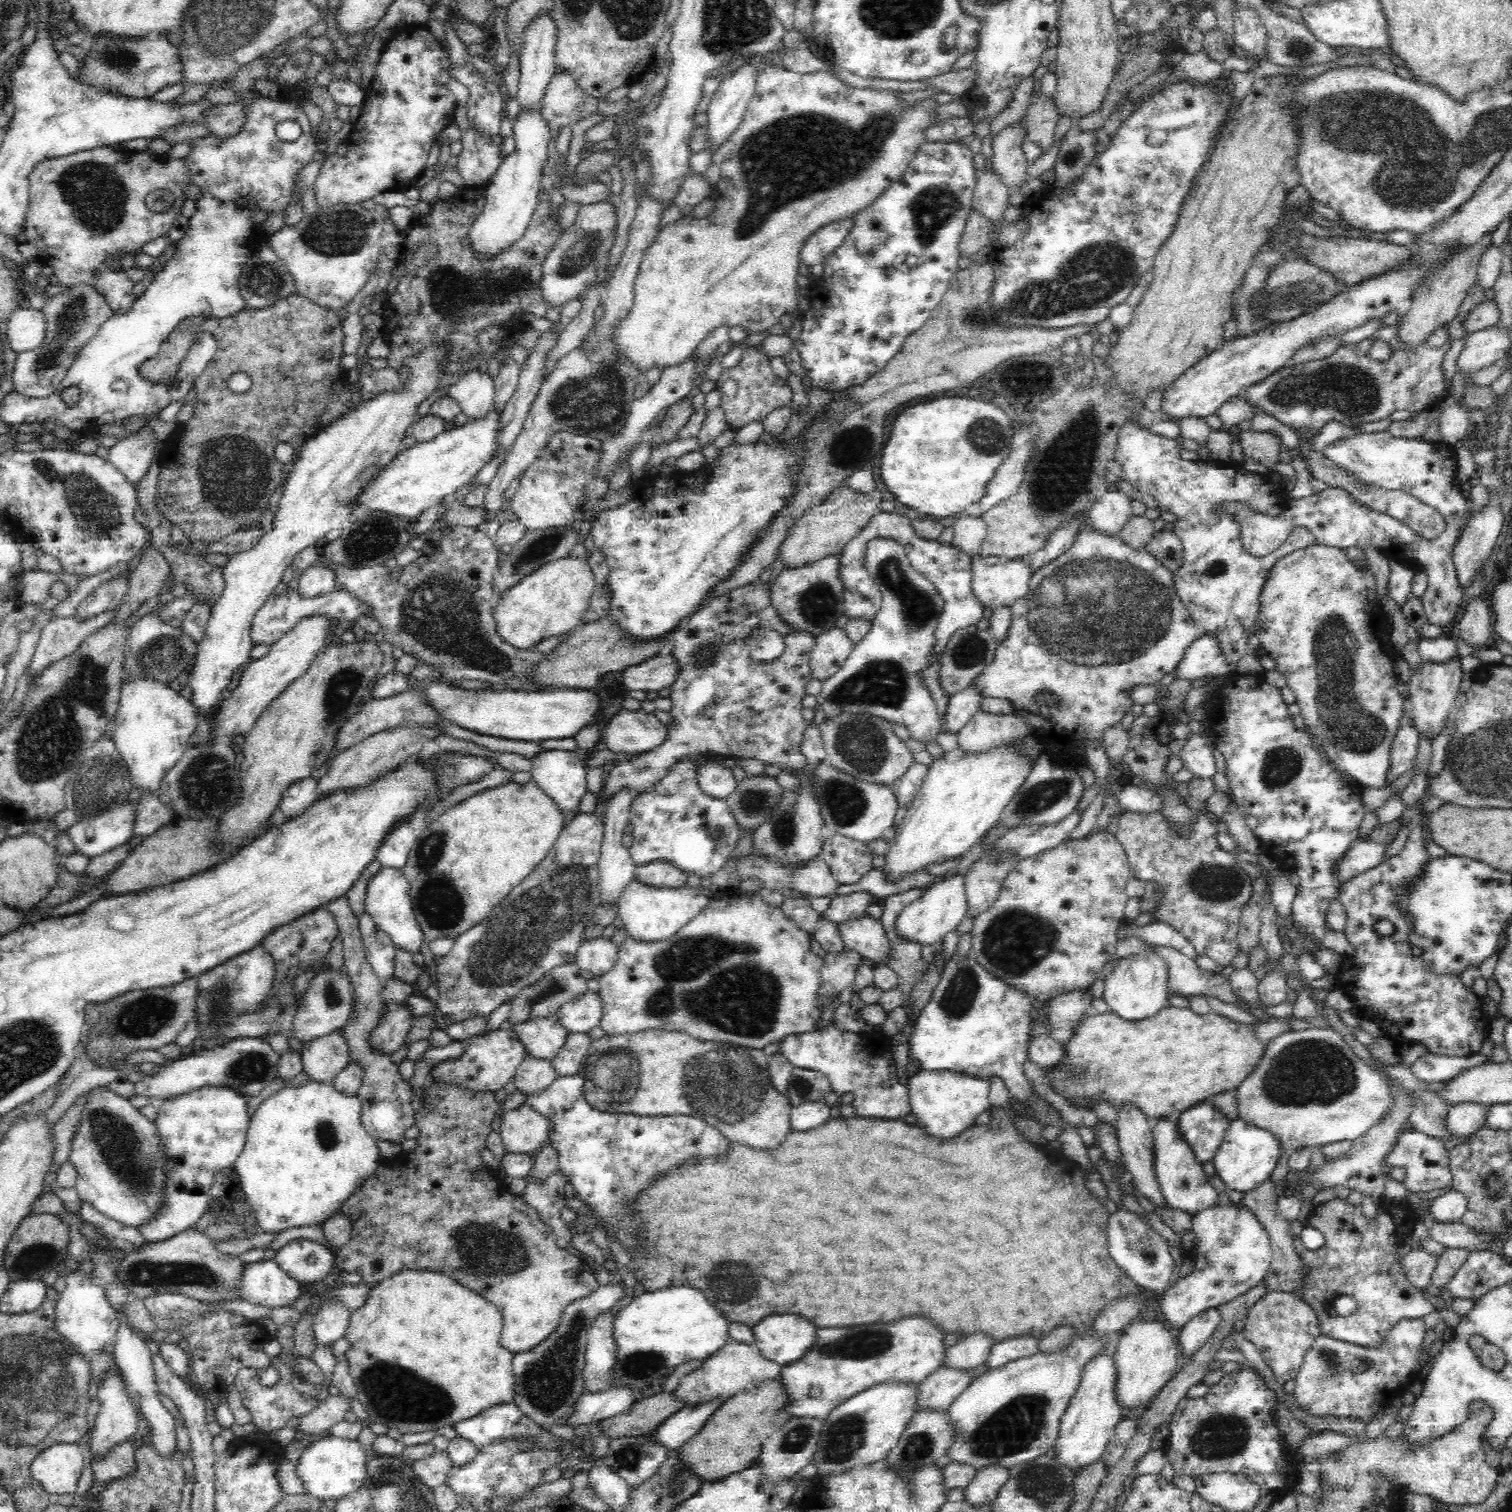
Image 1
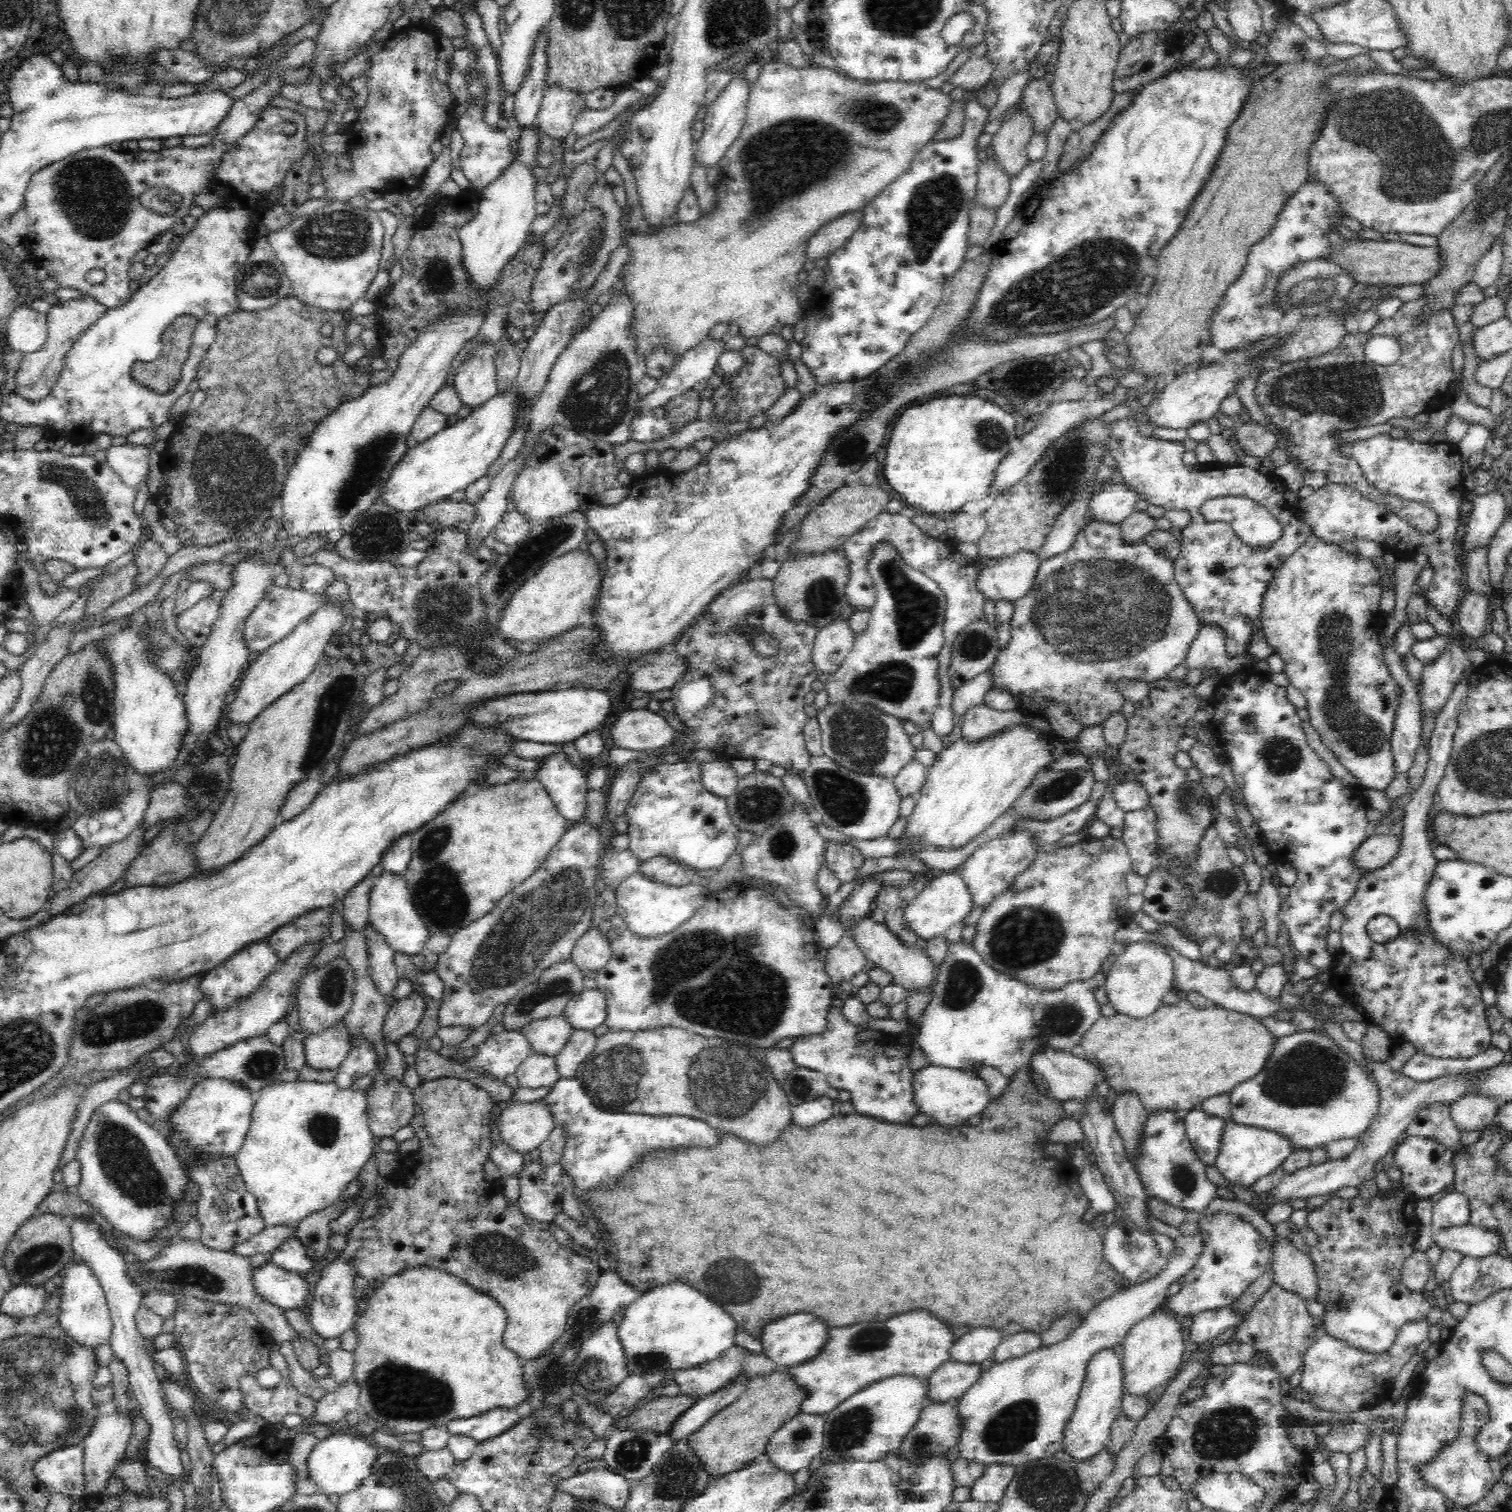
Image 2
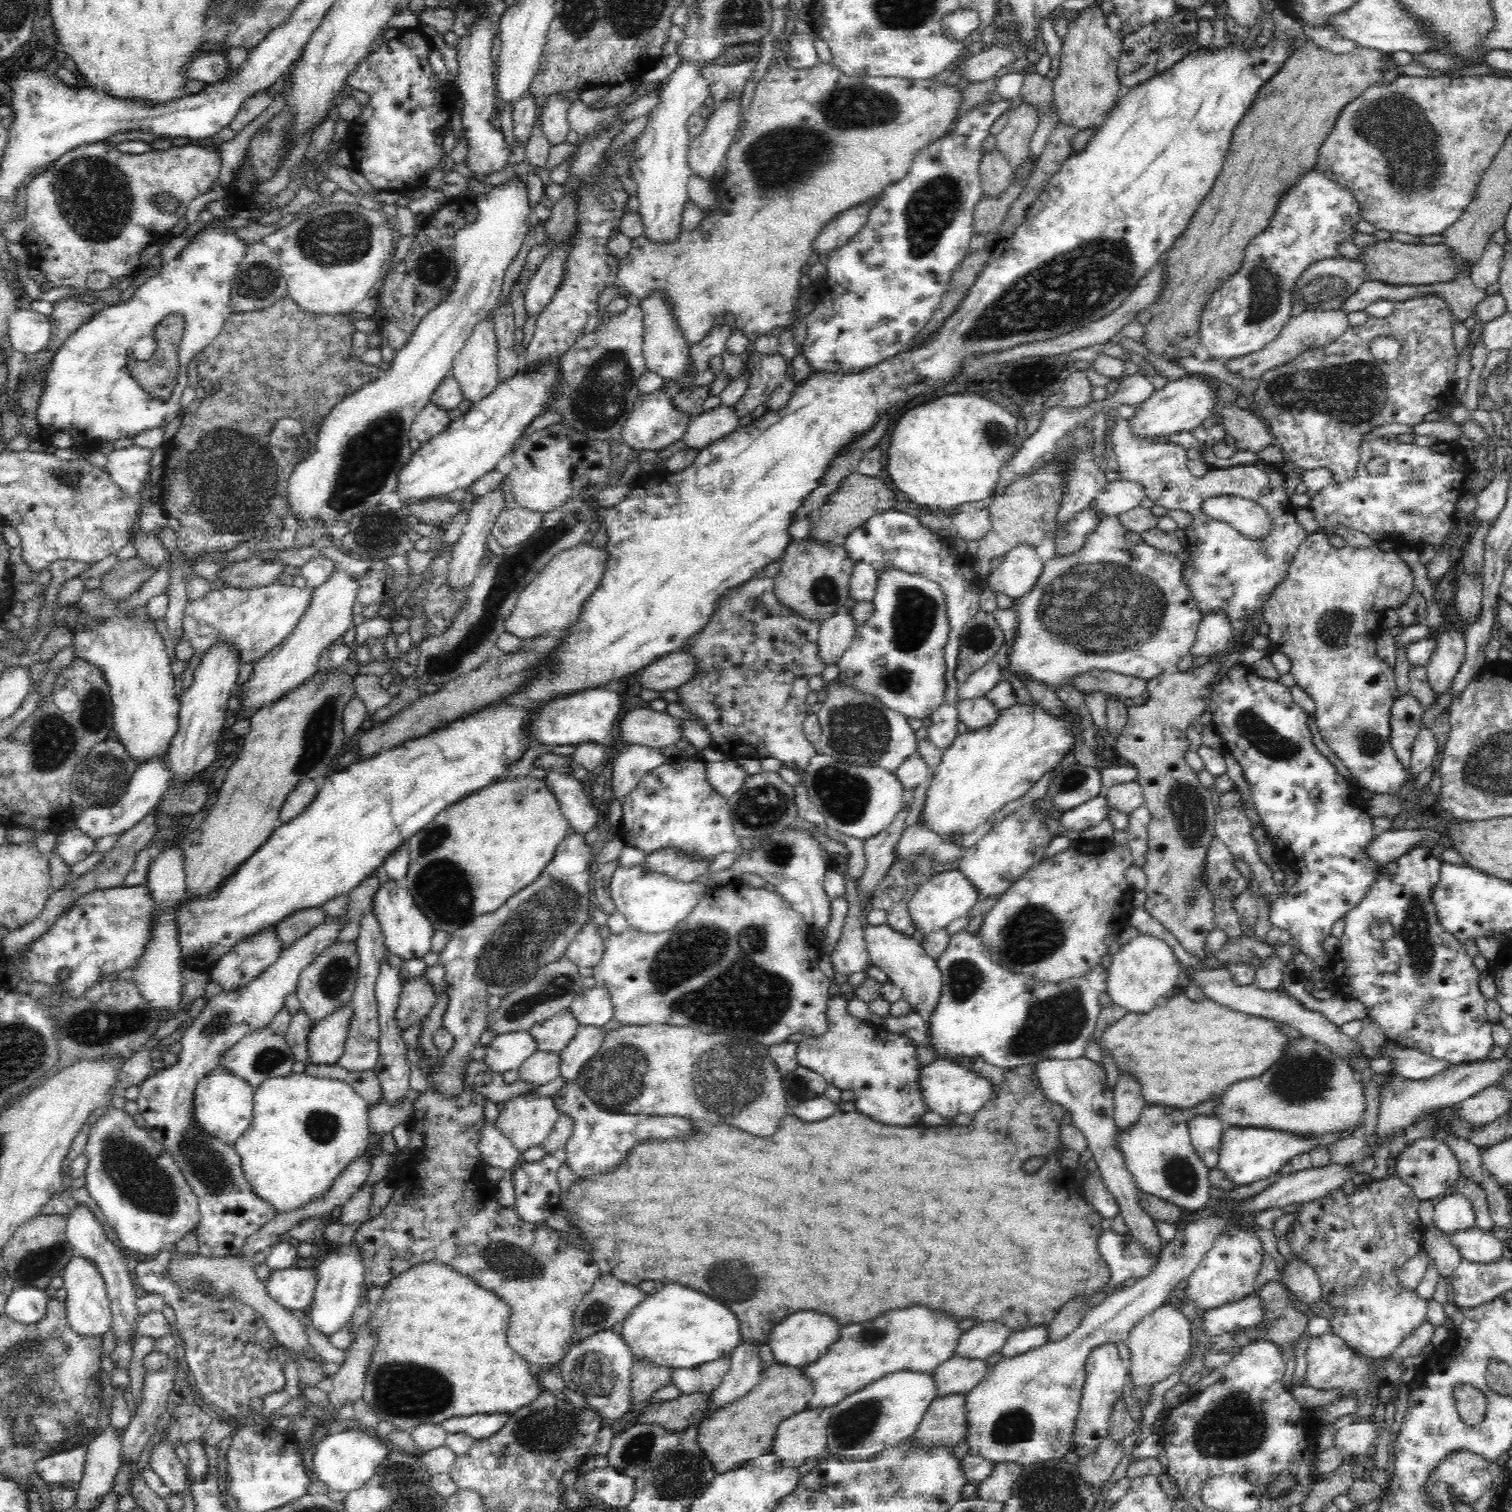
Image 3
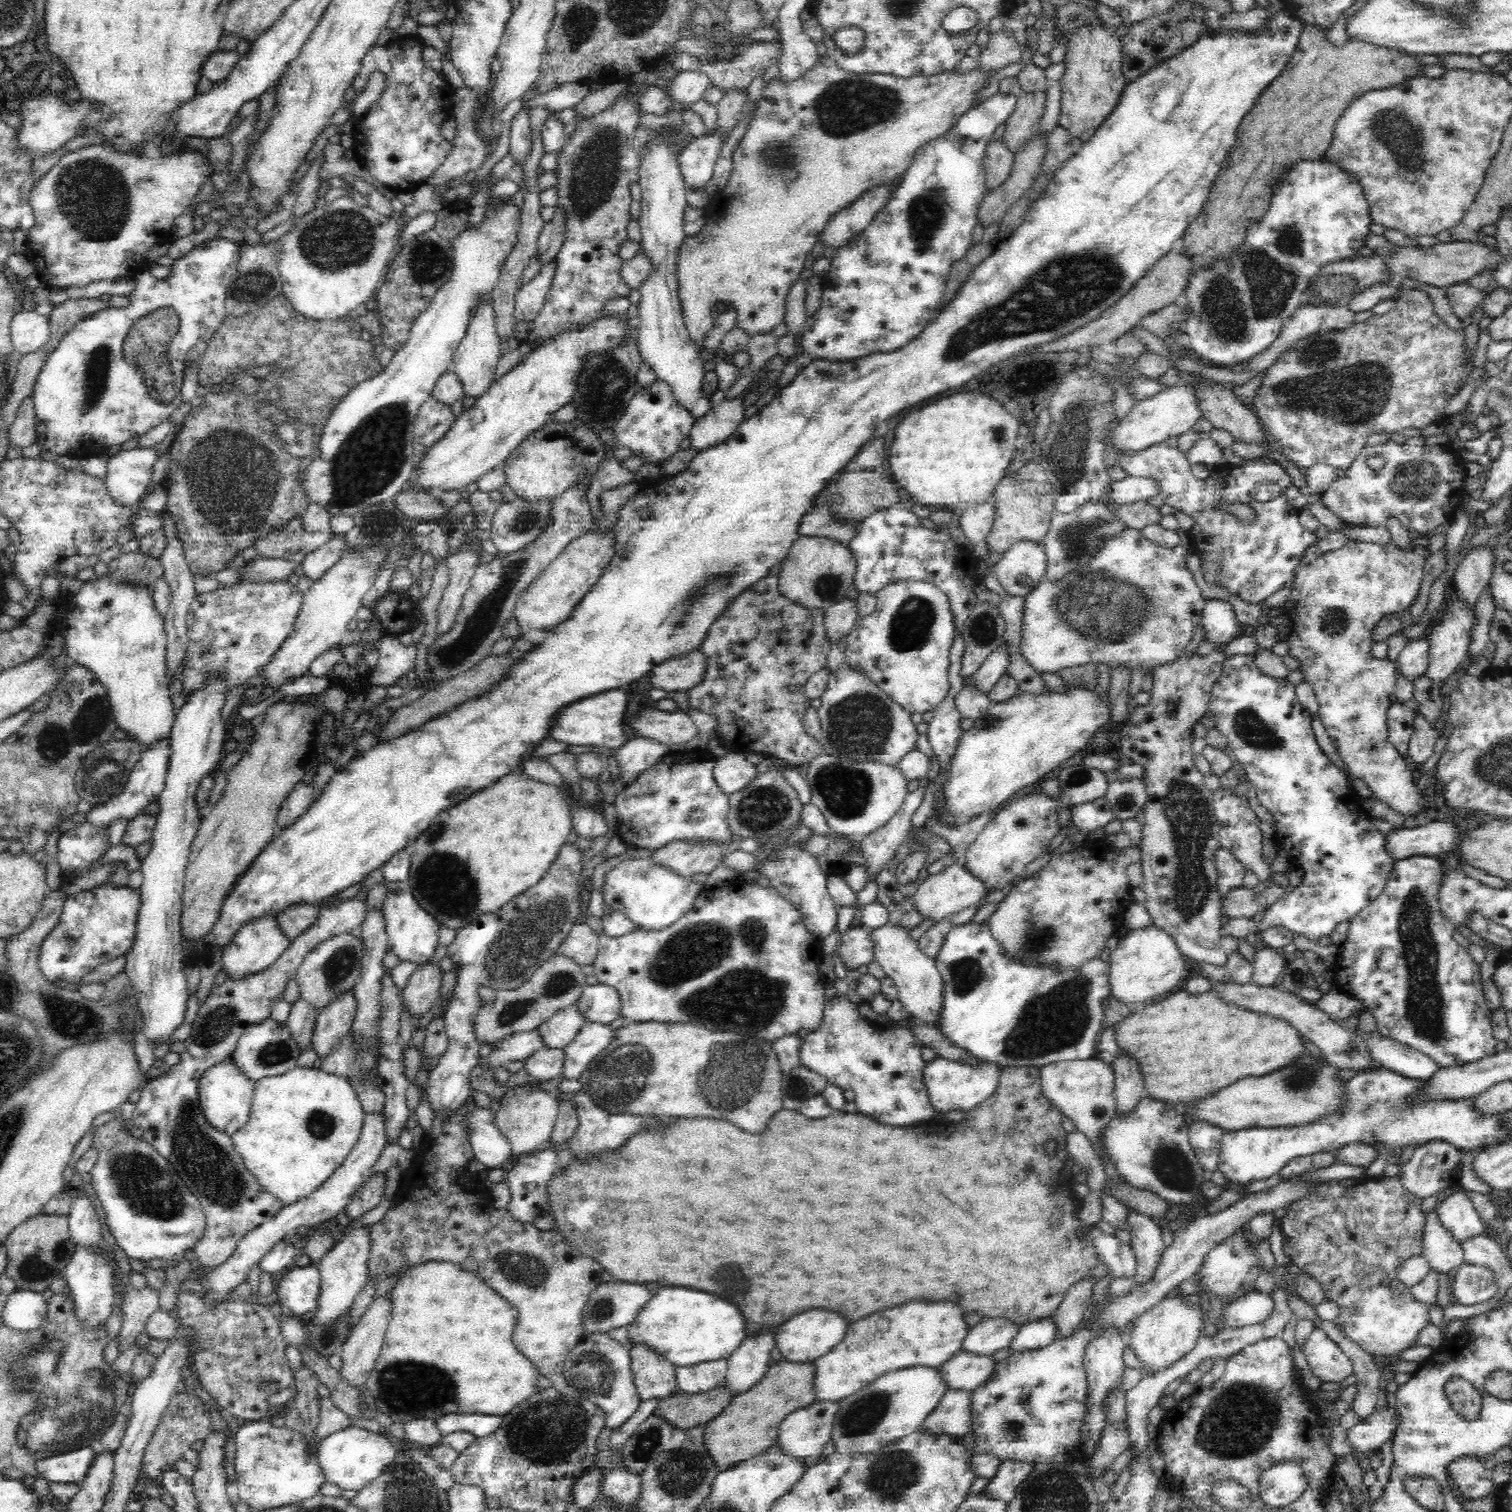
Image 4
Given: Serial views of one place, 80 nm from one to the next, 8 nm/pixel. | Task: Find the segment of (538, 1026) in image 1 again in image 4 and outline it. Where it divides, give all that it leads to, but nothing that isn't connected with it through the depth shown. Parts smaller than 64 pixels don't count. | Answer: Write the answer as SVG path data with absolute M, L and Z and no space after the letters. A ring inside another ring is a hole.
M574 1004L560 1009L535 1030L543 1037L544 1047L563 1049L574 1040L584 1022L582 1013Z

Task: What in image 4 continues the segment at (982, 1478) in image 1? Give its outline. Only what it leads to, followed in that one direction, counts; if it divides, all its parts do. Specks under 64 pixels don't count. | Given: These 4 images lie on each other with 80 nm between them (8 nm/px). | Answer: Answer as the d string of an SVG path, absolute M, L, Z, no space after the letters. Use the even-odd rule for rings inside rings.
M1002 1461L982 1492L987 1497L1008 1503L1014 1498L1018 1484L1027 1479L1030 1470L1032 1464L1024 1461Z

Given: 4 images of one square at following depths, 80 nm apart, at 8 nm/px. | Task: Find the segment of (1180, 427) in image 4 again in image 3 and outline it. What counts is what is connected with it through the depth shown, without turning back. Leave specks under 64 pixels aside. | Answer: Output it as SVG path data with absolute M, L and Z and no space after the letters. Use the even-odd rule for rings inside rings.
M1186 374L1175 381L1166 382L1164 388L1136 406L1136 416L1129 422L1135 436L1168 436L1184 430L1192 431L1211 416L1219 401L1217 389L1204 376Z

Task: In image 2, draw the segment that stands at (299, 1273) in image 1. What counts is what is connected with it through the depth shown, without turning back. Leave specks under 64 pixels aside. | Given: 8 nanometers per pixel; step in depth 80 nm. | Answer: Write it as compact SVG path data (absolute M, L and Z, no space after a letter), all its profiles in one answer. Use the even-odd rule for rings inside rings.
M287 1238L273 1251L271 1261L284 1270L306 1276L315 1271L309 1252L301 1240Z

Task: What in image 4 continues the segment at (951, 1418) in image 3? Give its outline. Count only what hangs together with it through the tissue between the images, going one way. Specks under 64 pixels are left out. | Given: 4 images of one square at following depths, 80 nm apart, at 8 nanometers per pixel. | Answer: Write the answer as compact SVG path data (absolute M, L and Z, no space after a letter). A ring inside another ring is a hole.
M946 1390L922 1424L922 1431L930 1434L946 1433L947 1436L962 1440L971 1432L973 1424L970 1413L971 1392Z

